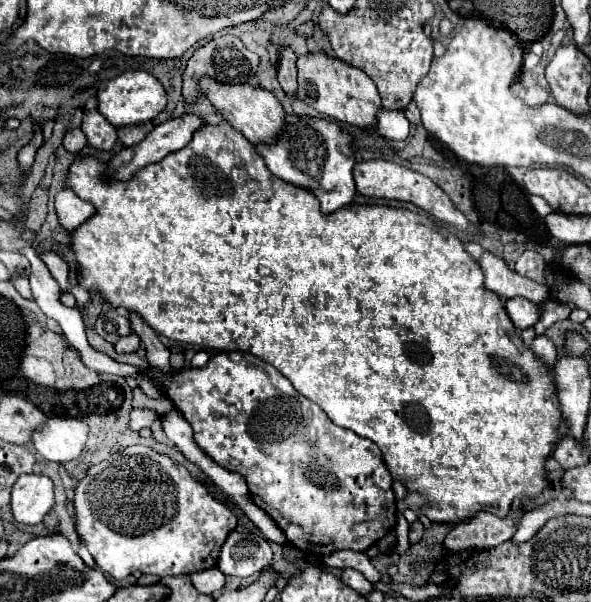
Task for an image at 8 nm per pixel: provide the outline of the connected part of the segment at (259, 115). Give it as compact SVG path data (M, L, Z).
M208 76L200 80L200 96L210 100L212 106L222 114L222 118L228 120L232 128L242 132L252 144L274 142L280 128L284 126L286 114L282 110L282 104L274 98L272 92L264 88L252 88L248 84L220 84Z

